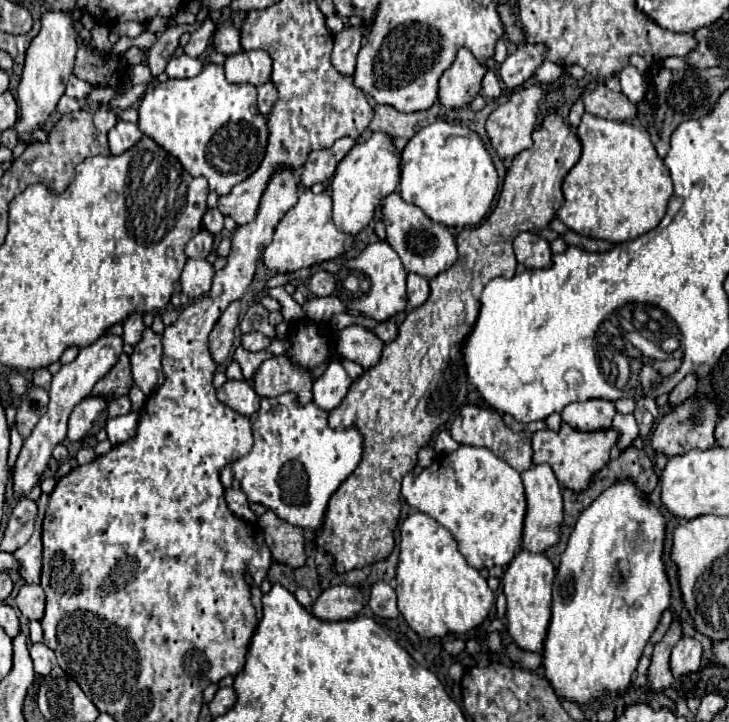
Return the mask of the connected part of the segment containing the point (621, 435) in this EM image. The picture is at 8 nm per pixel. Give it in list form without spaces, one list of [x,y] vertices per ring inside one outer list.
[[[616,414],[614,422],[612,422],[612,428],[618,428],[618,442],[616,442],[616,446],[620,450],[626,450],[632,444],[632,440],[638,436],[638,424],[636,424],[632,414],[628,414],[628,416]]]

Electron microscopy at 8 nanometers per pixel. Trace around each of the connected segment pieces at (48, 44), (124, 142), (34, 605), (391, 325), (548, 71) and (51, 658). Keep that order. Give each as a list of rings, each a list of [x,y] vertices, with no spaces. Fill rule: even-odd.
[[[80,10],[42,14],[42,28],[26,50],[26,62],[24,62],[24,70],[22,70],[22,78],[18,86],[20,120],[16,122],[16,132],[20,140],[32,142],[30,132],[40,128],[48,120],[48,116],[52,114],[52,110],[56,108],[58,100],[64,94],[66,80],[70,78],[74,62],[76,62],[76,50],[78,50],[76,38],[80,32],[80,26],[78,26],[80,18],[82,18]]]
[[[118,122],[110,132],[108,132],[108,140],[110,140],[110,150],[112,154],[122,154],[128,148],[132,148],[138,140],[142,138],[142,132],[138,130],[136,124],[130,122]]]
[[[24,584],[16,596],[16,606],[28,620],[42,620],[44,616],[44,590],[42,586]]]
[[[386,320],[386,322],[380,322],[376,328],[372,328],[374,334],[384,340],[384,342],[392,342],[396,336],[398,336],[398,324],[394,320]]]
[[[544,62],[542,68],[538,68],[538,72],[536,72],[540,82],[550,82],[560,74],[562,74],[562,68],[558,64],[554,64],[554,62]]]
[[[32,644],[30,656],[34,660],[34,672],[36,674],[46,676],[56,666],[56,654],[48,646],[44,646],[44,644]]]

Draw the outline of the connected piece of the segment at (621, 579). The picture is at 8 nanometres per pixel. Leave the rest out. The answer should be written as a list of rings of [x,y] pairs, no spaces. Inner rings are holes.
[[[630,480],[604,490],[580,514],[556,572],[552,618],[542,650],[544,678],[560,700],[592,704],[606,692],[622,694],[630,686],[642,650],[656,630],[662,612],[670,606],[670,584],[662,566],[664,526],[666,520],[660,510],[644,500]]]

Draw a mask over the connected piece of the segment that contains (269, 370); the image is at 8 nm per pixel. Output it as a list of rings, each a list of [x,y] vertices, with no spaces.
[[[274,356],[254,374],[254,390],[260,398],[274,398],[292,392],[302,406],[312,400],[312,378],[308,370],[298,368],[288,356]]]

